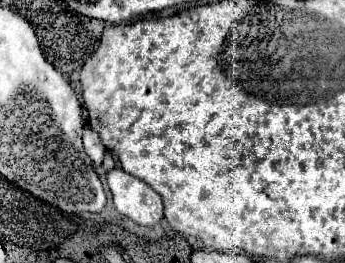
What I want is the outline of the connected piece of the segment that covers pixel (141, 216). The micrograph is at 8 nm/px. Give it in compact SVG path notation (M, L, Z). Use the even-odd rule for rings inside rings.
M115 167L107 173L107 185L113 193L117 211L137 225L155 225L163 219L163 199L145 181Z

